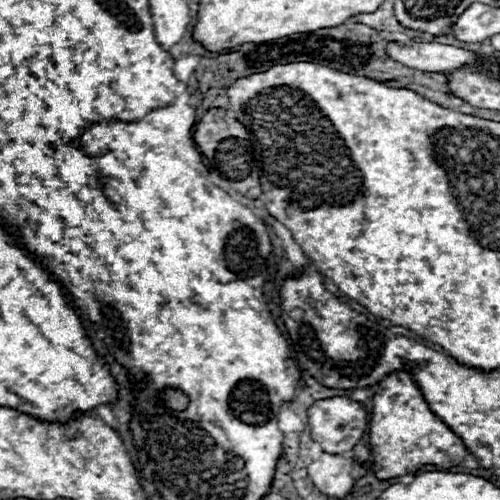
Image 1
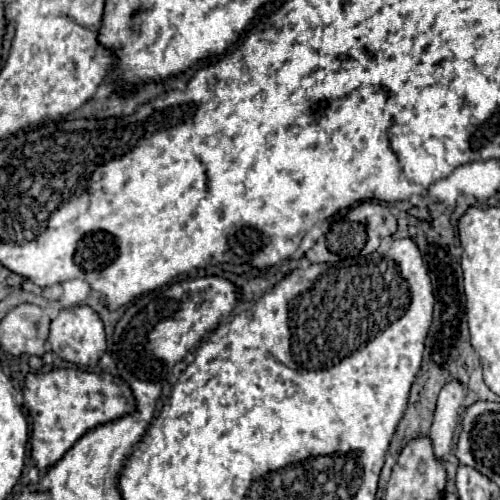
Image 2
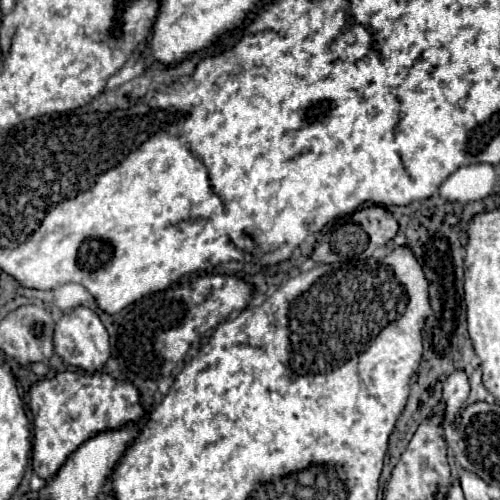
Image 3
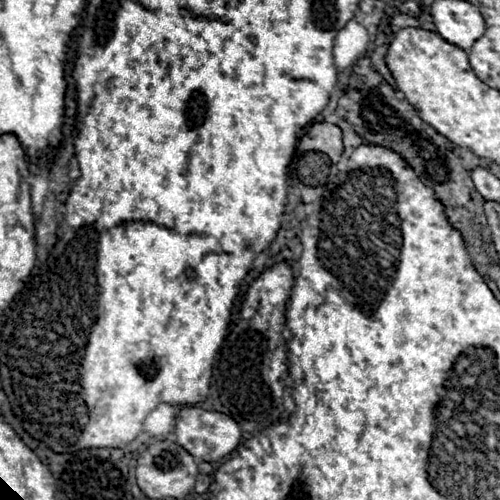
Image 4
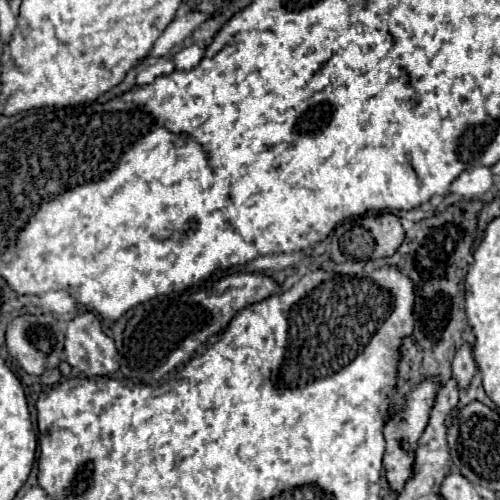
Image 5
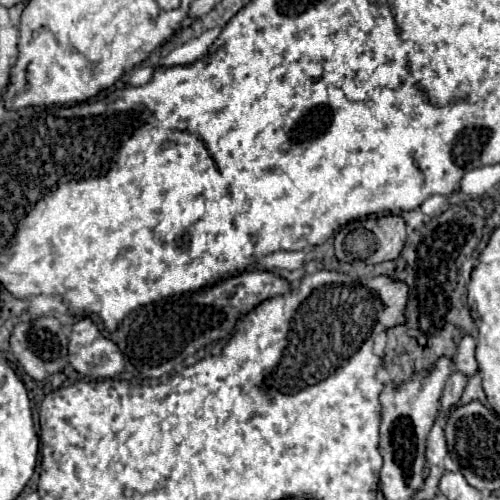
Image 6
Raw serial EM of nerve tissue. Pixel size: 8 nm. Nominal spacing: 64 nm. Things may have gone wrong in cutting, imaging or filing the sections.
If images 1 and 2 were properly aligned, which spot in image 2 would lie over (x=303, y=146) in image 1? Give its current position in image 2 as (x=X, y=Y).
(x=353, y=306)

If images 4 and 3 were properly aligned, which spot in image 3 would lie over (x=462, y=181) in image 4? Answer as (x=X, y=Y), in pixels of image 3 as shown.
(x=445, y=359)

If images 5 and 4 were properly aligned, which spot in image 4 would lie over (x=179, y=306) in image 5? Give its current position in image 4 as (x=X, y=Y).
(x=243, y=340)

